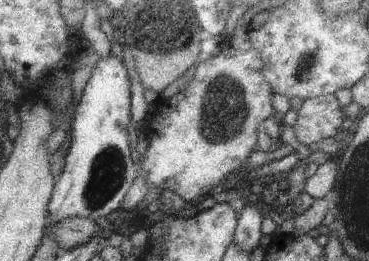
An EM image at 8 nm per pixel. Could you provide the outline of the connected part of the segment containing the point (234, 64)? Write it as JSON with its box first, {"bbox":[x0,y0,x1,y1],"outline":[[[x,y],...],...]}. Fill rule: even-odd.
{"bbox":[139,18,276,205],"outline":[[[245,18],[244,20],[240,20],[232,34],[224,39],[224,43],[219,54],[215,57],[208,58],[208,60],[198,62],[195,67],[196,72],[194,72],[194,76],[191,78],[191,83],[183,93],[178,94],[178,96],[173,96],[168,100],[161,99],[158,104],[149,106],[150,110],[148,110],[148,116],[145,118],[145,123],[141,126],[145,136],[149,140],[149,153],[142,157],[141,169],[139,170],[141,173],[146,172],[147,184],[154,184],[162,190],[166,190],[166,188],[168,188],[168,190],[176,192],[182,200],[186,200],[186,202],[190,202],[193,205],[198,205],[204,196],[207,196],[210,192],[212,192],[214,188],[216,188],[228,176],[232,176],[233,173],[238,173],[243,170],[246,159],[250,156],[250,154],[252,154],[252,152],[258,150],[258,127],[263,124],[266,118],[273,116],[276,112],[271,101],[273,92],[271,91],[271,86],[268,84],[268,81],[263,73],[261,54],[251,45],[251,42],[249,41],[250,30],[250,19]]]}

